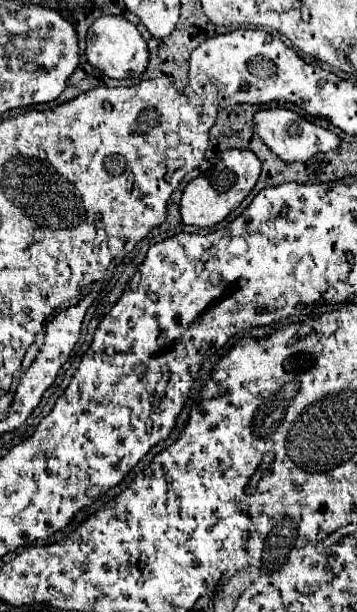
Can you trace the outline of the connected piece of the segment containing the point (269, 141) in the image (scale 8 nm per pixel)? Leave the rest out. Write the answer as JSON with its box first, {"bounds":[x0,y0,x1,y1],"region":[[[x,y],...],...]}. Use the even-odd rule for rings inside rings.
{"bounds":[254,109,340,163],"region":[[[260,109],[254,115],[254,133],[266,143],[266,147],[274,155],[278,155],[286,163],[308,161],[312,155],[332,151],[340,145],[340,139],[332,131],[310,123],[302,115],[298,115],[294,111],[288,111],[288,109]]]}

